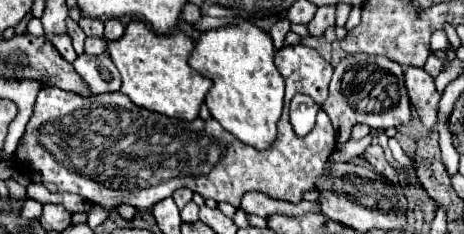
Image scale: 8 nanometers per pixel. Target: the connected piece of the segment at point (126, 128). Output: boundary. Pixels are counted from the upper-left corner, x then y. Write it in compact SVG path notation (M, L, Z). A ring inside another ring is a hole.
M304 44L276 50L274 62L286 80L286 98L276 142L266 150L246 146L214 118L186 122L140 108L120 92L86 98L54 86L42 86L30 128L26 128L18 144L16 162L40 172L50 192L74 192L110 210L124 202L138 210L148 210L178 188L190 188L202 198L228 202L236 208L240 208L242 196L252 190L296 204L324 172L324 164L336 148L336 136L328 114L320 110L312 132L298 138L288 120L290 98L298 92L310 92L310 98L322 106L334 68L314 48Z

